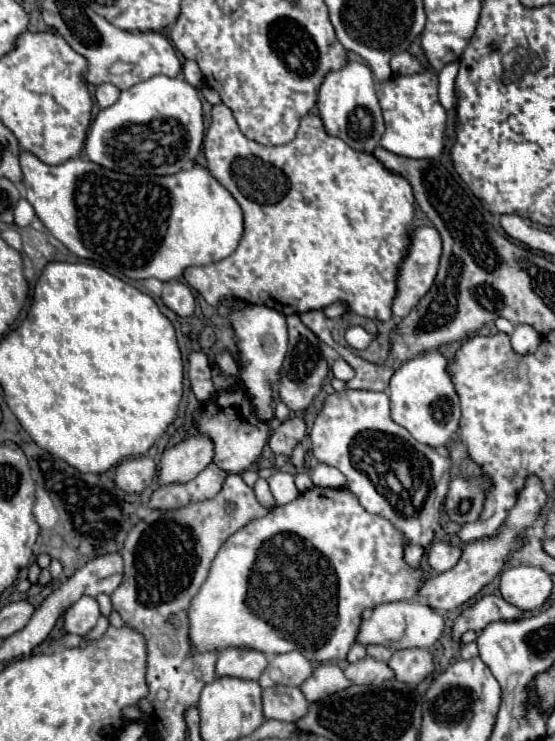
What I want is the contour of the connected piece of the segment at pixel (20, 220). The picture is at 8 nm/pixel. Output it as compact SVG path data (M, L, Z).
M21 200L17 204L13 216L15 216L15 226L29 226L33 216L35 216L35 210L33 210L33 206L27 200Z

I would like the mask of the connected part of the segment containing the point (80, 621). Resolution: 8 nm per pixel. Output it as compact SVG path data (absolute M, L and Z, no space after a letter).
M81 596L77 600L77 604L73 604L67 612L65 612L65 630L69 634L79 634L85 636L87 632L91 632L97 626L101 612L99 612L99 604L93 596Z

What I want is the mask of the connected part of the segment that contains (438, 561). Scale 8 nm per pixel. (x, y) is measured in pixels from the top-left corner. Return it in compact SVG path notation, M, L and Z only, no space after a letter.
M433 542L427 550L427 562L435 572L445 572L457 564L461 556L461 548L445 544L445 542Z

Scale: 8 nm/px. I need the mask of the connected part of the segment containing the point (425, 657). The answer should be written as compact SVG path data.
M409 648L393 652L389 668L395 672L395 680L405 684L419 684L433 672L433 656L429 650Z

